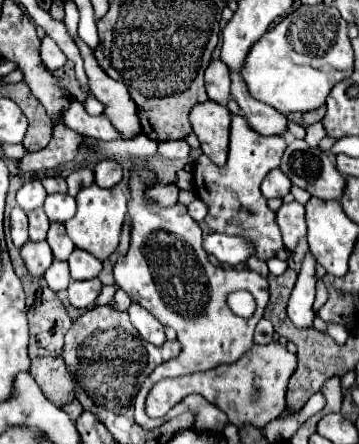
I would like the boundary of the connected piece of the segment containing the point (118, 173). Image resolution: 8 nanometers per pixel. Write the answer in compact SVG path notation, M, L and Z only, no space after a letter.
M105 159L105 161L99 161L95 167L93 167L93 173L95 173L95 183L99 187L115 187L121 179L123 179L123 171L121 171L121 165L117 161L111 161L111 159Z

